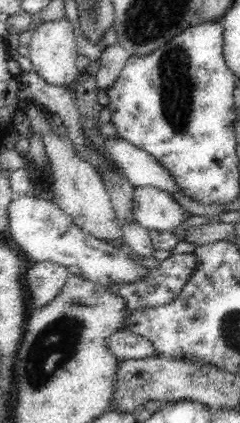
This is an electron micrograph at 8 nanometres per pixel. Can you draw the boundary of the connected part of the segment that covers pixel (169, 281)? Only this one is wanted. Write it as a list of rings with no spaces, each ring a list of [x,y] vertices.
[[[192,252],[170,255],[168,258],[161,260],[158,266],[147,268],[143,277],[136,282],[132,281],[124,284],[108,283],[105,287],[108,292],[125,300],[125,316],[127,318],[136,308],[166,304],[175,299],[196,267],[197,258]]]

